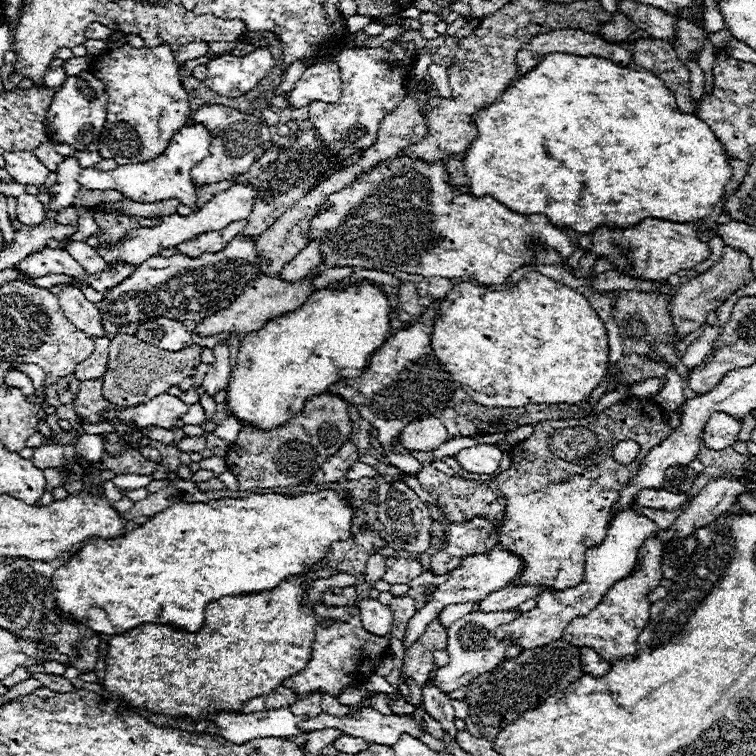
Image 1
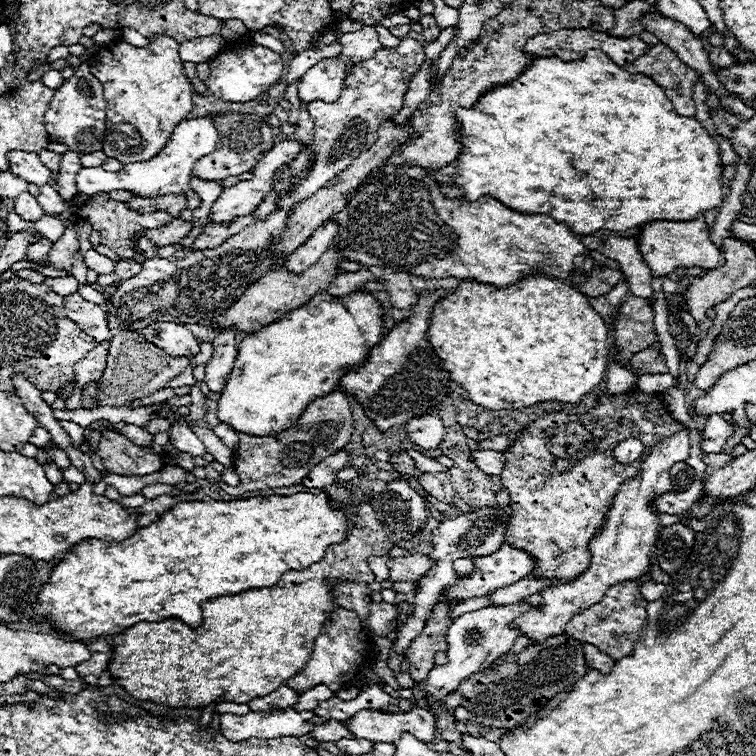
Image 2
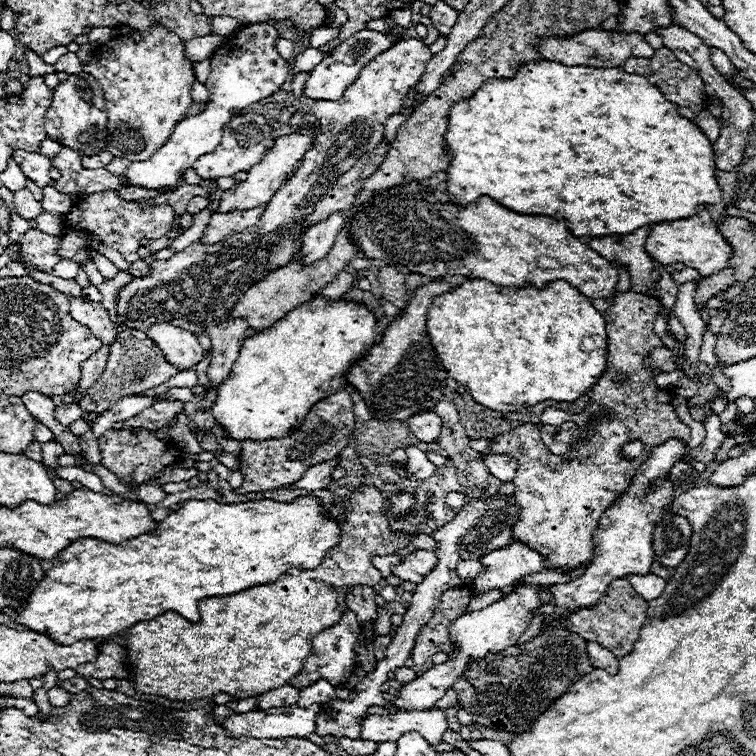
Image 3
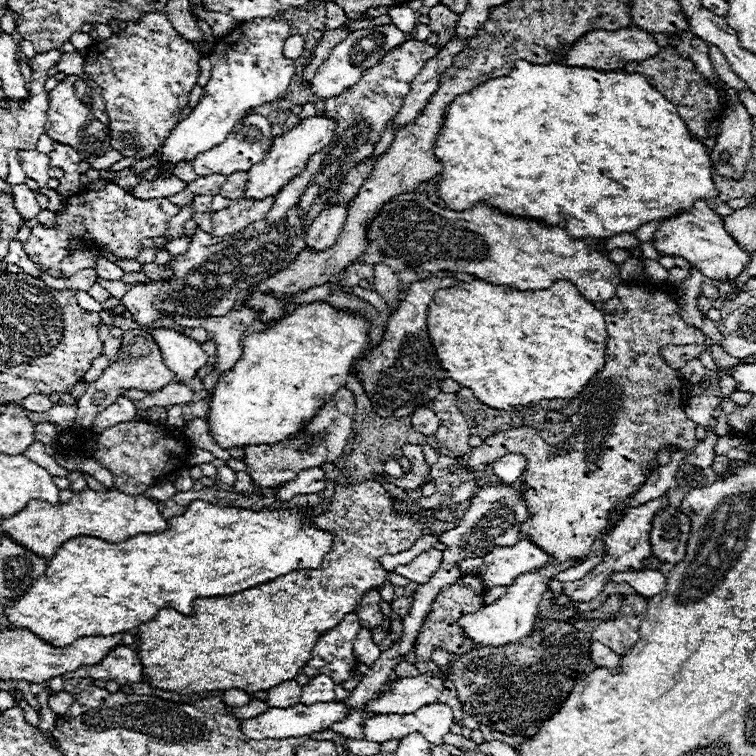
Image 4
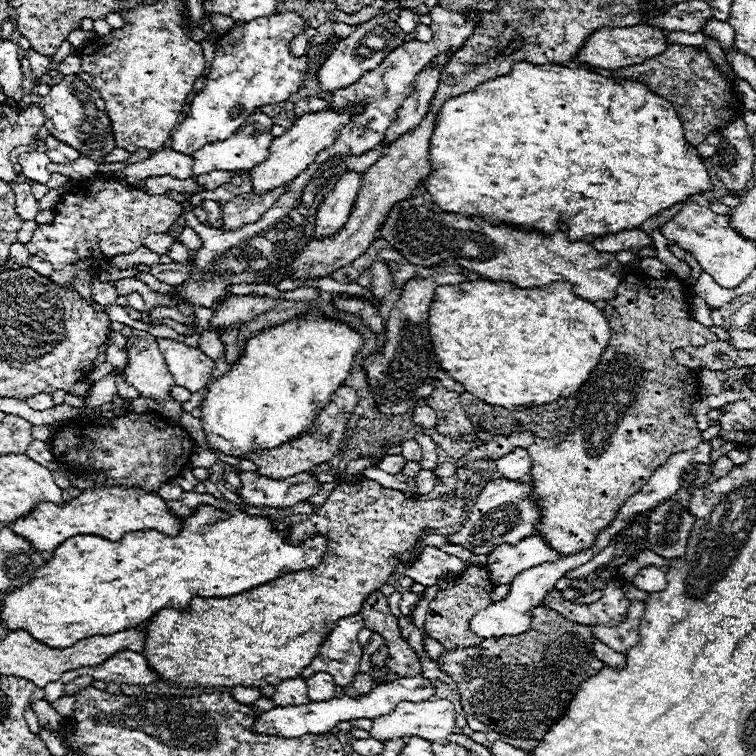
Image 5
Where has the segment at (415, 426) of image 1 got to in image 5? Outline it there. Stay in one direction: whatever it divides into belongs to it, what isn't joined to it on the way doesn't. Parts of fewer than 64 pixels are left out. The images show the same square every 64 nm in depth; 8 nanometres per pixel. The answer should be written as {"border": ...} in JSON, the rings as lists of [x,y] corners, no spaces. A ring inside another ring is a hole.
{"border":[[[416,406],[414,408],[414,422],[420,428],[434,428],[436,426],[436,412],[430,406]]]}

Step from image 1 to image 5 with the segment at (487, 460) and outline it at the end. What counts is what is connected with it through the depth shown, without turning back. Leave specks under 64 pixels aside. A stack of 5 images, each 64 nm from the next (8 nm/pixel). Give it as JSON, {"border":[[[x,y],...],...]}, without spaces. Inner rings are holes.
{"border":[[[516,448],[514,452],[510,452],[510,454],[502,456],[500,460],[496,460],[496,468],[508,480],[522,480],[530,474],[532,458],[524,448]]]}

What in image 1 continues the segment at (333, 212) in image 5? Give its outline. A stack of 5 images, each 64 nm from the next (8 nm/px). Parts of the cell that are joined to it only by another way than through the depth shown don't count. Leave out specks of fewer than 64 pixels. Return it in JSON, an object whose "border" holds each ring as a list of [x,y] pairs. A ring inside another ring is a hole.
{"border":[[[322,236],[320,240],[312,240],[304,250],[300,250],[300,254],[296,254],[296,258],[292,258],[292,262],[288,262],[282,272],[280,278],[296,282],[302,280],[314,266],[320,266],[322,258],[320,258],[320,244],[326,236]]]}

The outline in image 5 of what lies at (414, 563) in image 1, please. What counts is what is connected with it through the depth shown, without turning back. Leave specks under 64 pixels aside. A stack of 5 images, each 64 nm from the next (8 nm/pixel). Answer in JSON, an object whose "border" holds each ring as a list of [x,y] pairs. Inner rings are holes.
{"border":[[[434,546],[424,548],[424,552],[416,560],[416,564],[402,570],[404,576],[410,576],[414,582],[418,582],[422,586],[434,586],[448,572],[462,574],[464,562],[452,554],[446,554],[440,548],[434,548]]]}

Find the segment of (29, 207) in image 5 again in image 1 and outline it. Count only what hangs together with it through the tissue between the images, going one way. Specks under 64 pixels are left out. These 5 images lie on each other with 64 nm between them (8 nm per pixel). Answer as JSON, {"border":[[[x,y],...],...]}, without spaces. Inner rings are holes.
{"border":[[[20,194],[16,198],[16,218],[26,226],[38,226],[46,220],[44,206],[32,194]]]}

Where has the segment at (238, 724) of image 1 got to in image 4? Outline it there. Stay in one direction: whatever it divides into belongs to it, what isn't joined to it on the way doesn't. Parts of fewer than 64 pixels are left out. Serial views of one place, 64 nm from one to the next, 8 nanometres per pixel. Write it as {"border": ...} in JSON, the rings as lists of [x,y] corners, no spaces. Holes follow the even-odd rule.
{"border":[[[316,702],[312,706],[304,704],[294,704],[288,708],[270,708],[268,712],[248,718],[242,724],[242,732],[252,738],[252,740],[262,740],[262,738],[300,738],[300,736],[310,736],[314,732],[326,732],[334,722],[340,722],[350,708],[344,702]]]}

